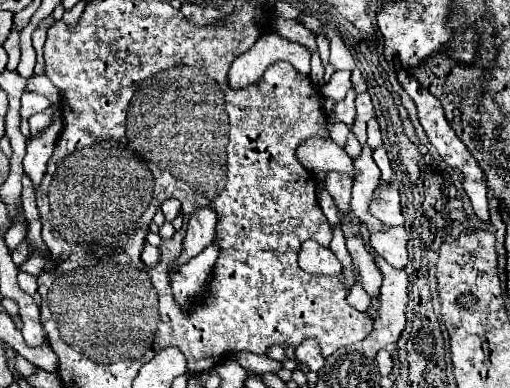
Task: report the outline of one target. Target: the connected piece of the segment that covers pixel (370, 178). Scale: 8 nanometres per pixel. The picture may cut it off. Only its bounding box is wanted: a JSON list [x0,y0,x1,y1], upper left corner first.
[351,145,387,235]

